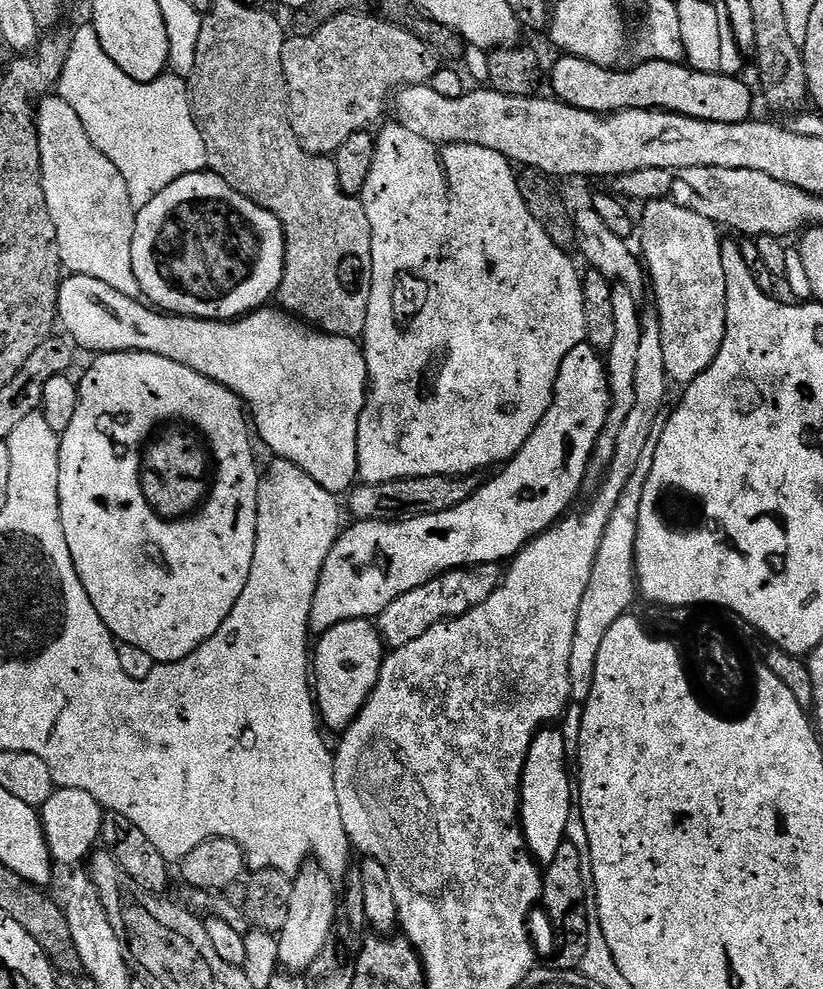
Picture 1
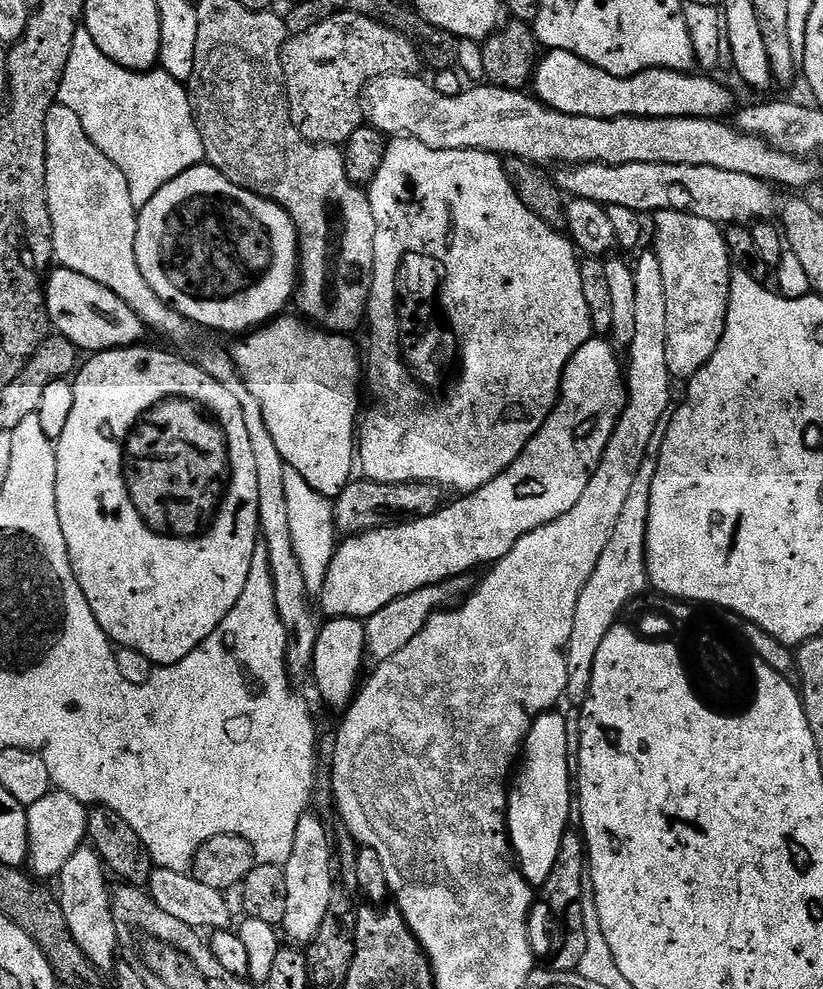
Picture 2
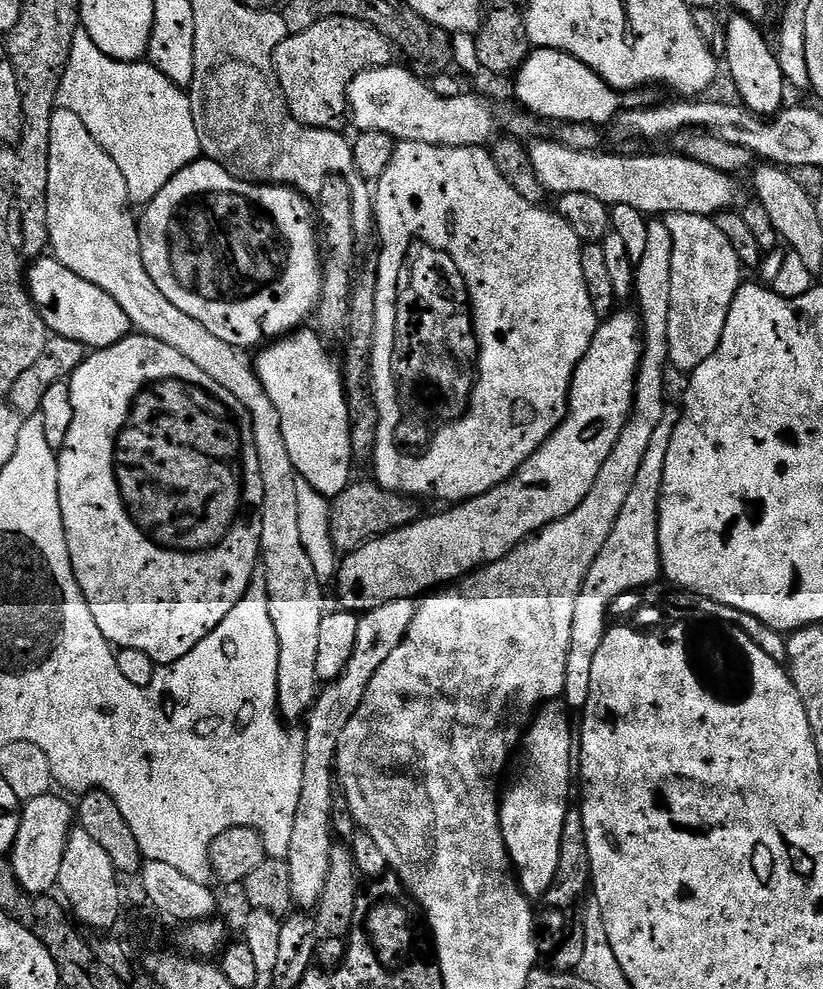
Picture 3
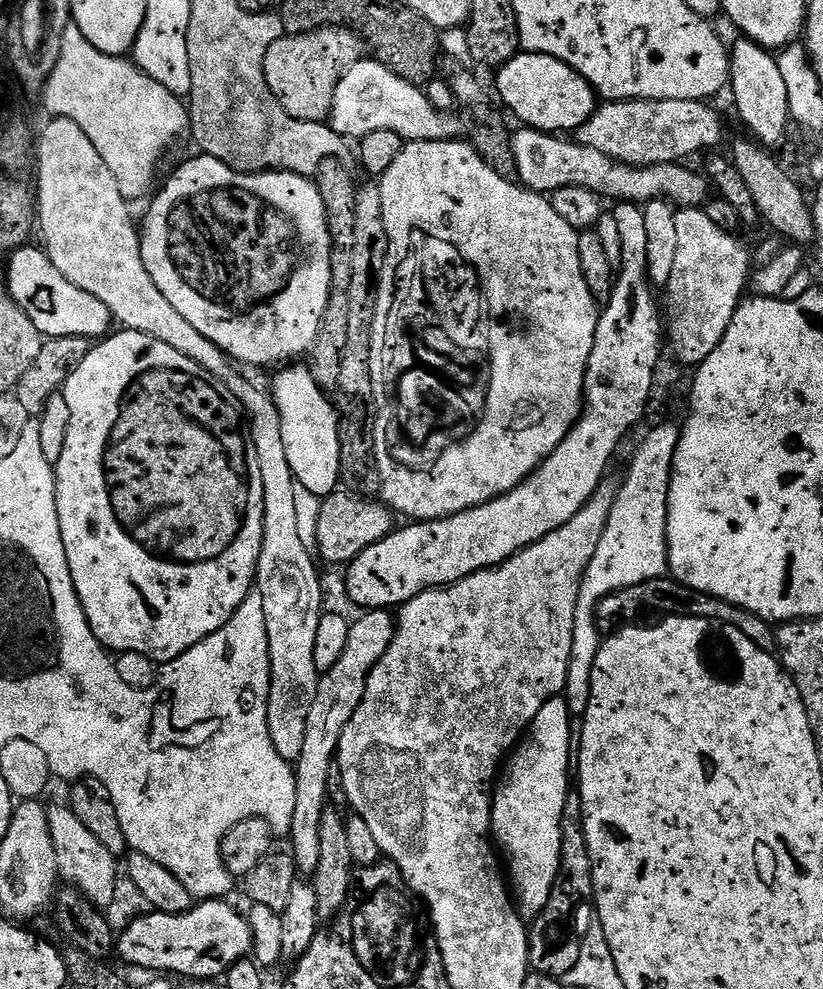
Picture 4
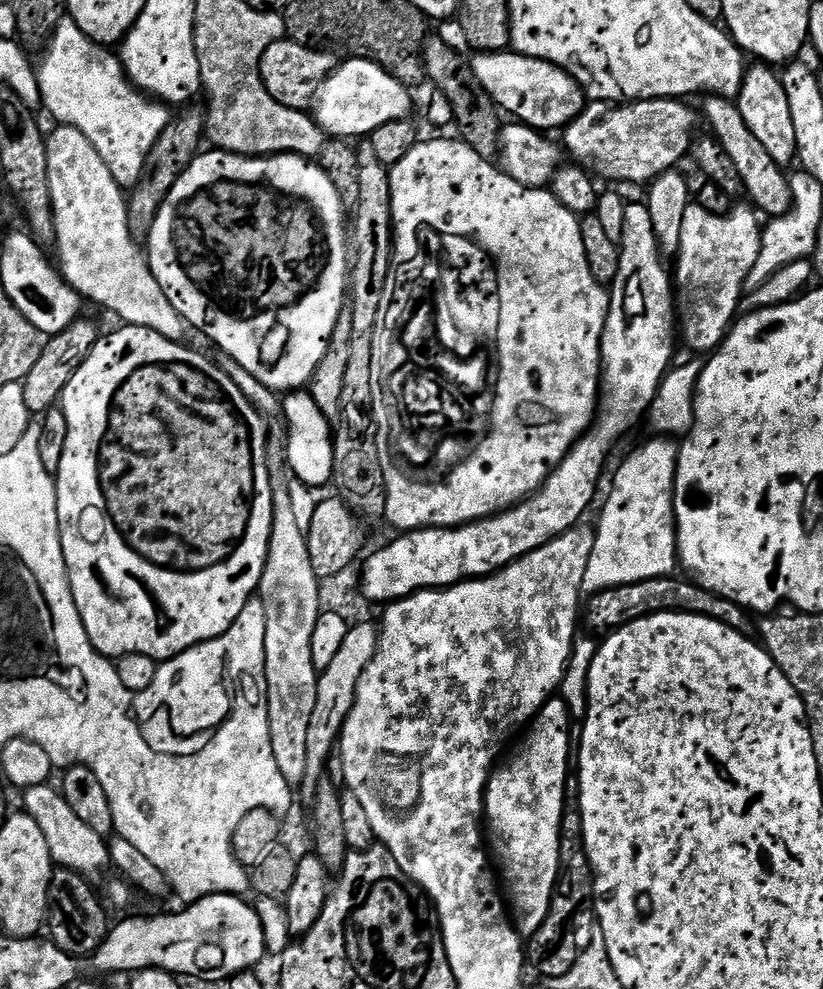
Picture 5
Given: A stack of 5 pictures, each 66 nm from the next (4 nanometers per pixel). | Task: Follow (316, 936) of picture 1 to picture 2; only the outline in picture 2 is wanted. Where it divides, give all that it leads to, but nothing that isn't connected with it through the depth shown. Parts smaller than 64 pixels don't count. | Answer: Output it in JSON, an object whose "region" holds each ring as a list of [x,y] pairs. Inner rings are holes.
{"region":[[[306,814],[298,822],[298,830],[296,831],[296,834],[294,836],[294,850],[290,852],[290,858],[282,866],[284,869],[284,873],[286,874],[286,918],[284,919],[284,923],[282,925],[282,932],[285,937],[287,937],[286,935],[288,935],[289,938],[292,939],[289,941],[295,942],[300,946],[307,946],[312,943],[312,939],[316,937],[316,935],[318,934],[318,930],[322,926],[322,920],[326,918],[326,910],[330,910],[332,895],[334,895],[334,893],[338,891],[338,880],[334,875],[334,844],[330,839],[330,828],[328,830],[327,826],[324,825],[318,817],[312,815],[313,814]]]}

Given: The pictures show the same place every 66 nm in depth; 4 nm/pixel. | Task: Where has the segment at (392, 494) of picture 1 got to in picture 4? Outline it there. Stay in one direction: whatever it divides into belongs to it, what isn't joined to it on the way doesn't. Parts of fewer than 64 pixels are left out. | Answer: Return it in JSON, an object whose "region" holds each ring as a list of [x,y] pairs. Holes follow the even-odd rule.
{"region":[[[347,490],[331,492],[320,501],[315,551],[318,556],[320,551],[321,561],[324,559],[328,564],[347,566],[354,558],[358,558],[358,554],[362,554],[362,550],[374,546],[374,542],[386,539],[394,531],[392,519],[392,509],[379,499],[357,496]]]}

